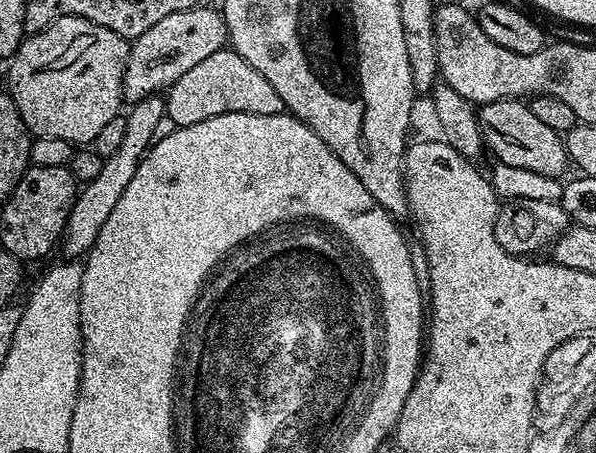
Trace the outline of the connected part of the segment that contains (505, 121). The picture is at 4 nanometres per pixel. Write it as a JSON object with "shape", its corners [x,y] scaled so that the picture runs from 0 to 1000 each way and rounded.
{"shape":[[[829,223],[800,241],[805,289],[819,331],[831,336],[831,355],[854,369],[881,369],[881,377],[901,377],[901,386],[938,391],[955,373],[951,313],[928,280],[908,272],[894,254],[889,230],[869,223]]]}

